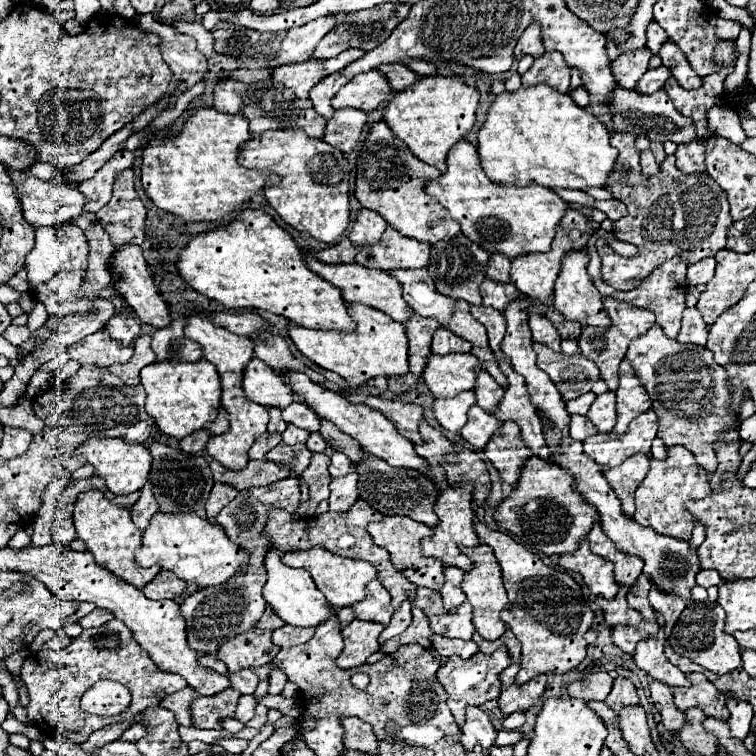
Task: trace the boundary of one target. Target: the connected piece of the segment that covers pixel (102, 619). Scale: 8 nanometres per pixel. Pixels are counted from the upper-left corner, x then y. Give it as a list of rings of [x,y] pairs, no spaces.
[[[95,608],[91,614],[87,614],[87,616],[81,620],[81,626],[83,626],[83,628],[103,626],[103,624],[107,624],[111,618],[113,618],[113,614],[111,614],[107,608]]]

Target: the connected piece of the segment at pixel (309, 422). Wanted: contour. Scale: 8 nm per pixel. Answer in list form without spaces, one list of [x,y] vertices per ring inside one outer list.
[[[293,402],[291,406],[283,408],[281,418],[287,424],[293,424],[293,426],[303,428],[307,432],[317,432],[319,430],[319,416],[311,408],[307,408],[303,402]]]

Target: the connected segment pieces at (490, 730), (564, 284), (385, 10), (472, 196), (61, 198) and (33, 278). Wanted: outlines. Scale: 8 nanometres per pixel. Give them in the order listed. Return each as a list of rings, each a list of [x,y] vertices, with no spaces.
[[[467,706],[467,718],[461,728],[461,744],[465,746],[465,750],[471,750],[475,744],[481,744],[483,752],[487,752],[495,736],[497,732],[489,716],[477,706]]]
[[[571,250],[567,252],[567,256],[563,258],[563,266],[561,272],[555,280],[555,288],[553,288],[553,306],[567,318],[573,322],[579,322],[583,326],[609,326],[609,316],[603,308],[603,300],[599,290],[595,288],[591,276],[587,274],[587,264],[589,264],[589,256],[585,250]]]
[[[379,4],[371,10],[359,10],[359,12],[351,12],[347,16],[347,20],[343,24],[339,24],[339,28],[331,30],[317,46],[315,46],[315,52],[311,58],[315,60],[327,60],[327,58],[333,58],[337,56],[339,52],[343,50],[349,50],[349,48],[361,48],[365,52],[377,48],[383,40],[389,38],[389,34],[397,28],[397,24],[409,14],[409,8],[407,4]]]
[[[461,140],[447,154],[447,172],[437,180],[425,182],[427,194],[435,196],[451,216],[461,224],[461,232],[487,248],[489,254],[501,252],[509,258],[529,252],[547,252],[555,236],[555,228],[567,210],[567,202],[543,186],[501,186],[489,180],[479,164],[477,148]]]
[[[7,170],[9,178],[17,186],[17,198],[23,208],[23,218],[31,226],[57,226],[61,222],[67,222],[83,212],[83,194],[73,188],[73,186],[53,186],[51,182],[39,180],[31,176],[29,172],[17,172],[17,170]]]
[[[37,228],[35,230],[35,246],[27,254],[25,268],[29,274],[31,288],[47,282],[61,268],[59,240],[55,234],[55,228]]]

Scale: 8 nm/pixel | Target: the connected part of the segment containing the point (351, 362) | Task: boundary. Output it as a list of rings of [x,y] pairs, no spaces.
[[[349,304],[349,316],[355,320],[353,332],[337,332],[337,330],[309,330],[303,326],[289,324],[287,334],[295,342],[297,350],[307,356],[313,364],[337,372],[341,378],[349,382],[349,386],[357,388],[375,376],[403,376],[409,370],[407,360],[407,336],[403,332],[403,324],[387,318],[387,314],[363,306]]]

